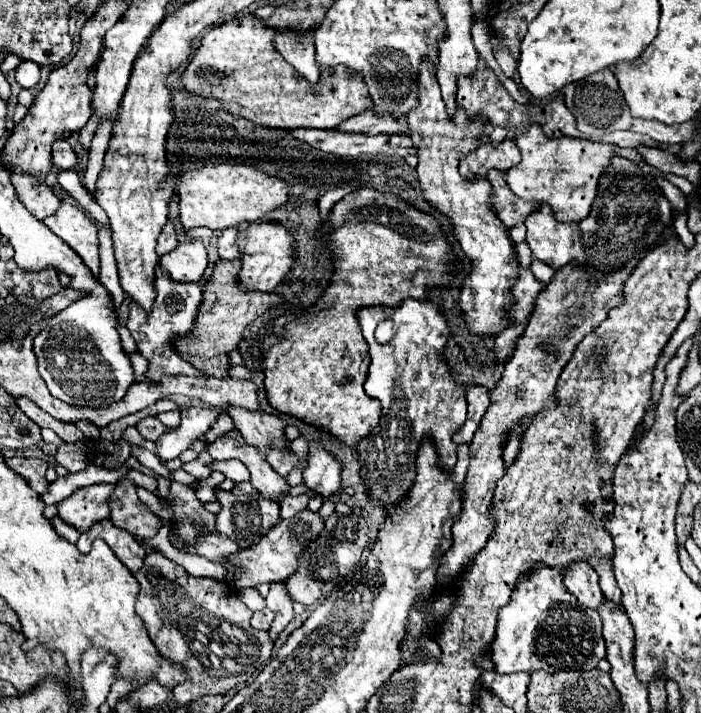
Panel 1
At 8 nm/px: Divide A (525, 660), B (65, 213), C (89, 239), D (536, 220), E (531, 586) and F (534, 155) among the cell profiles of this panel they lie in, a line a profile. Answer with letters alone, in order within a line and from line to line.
A E
B C
D
F

